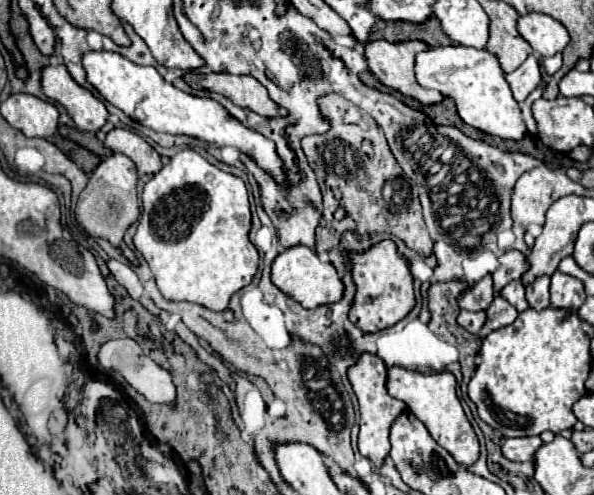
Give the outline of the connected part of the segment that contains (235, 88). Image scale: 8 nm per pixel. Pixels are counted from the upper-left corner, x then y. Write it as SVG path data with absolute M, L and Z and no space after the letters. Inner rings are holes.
M223 72L223 74L199 74L197 78L199 78L199 86L203 90L223 94L225 98L229 98L233 104L237 104L241 108L253 110L267 118L287 116L287 110L277 106L269 98L265 86L251 76L231 76L231 74Z

